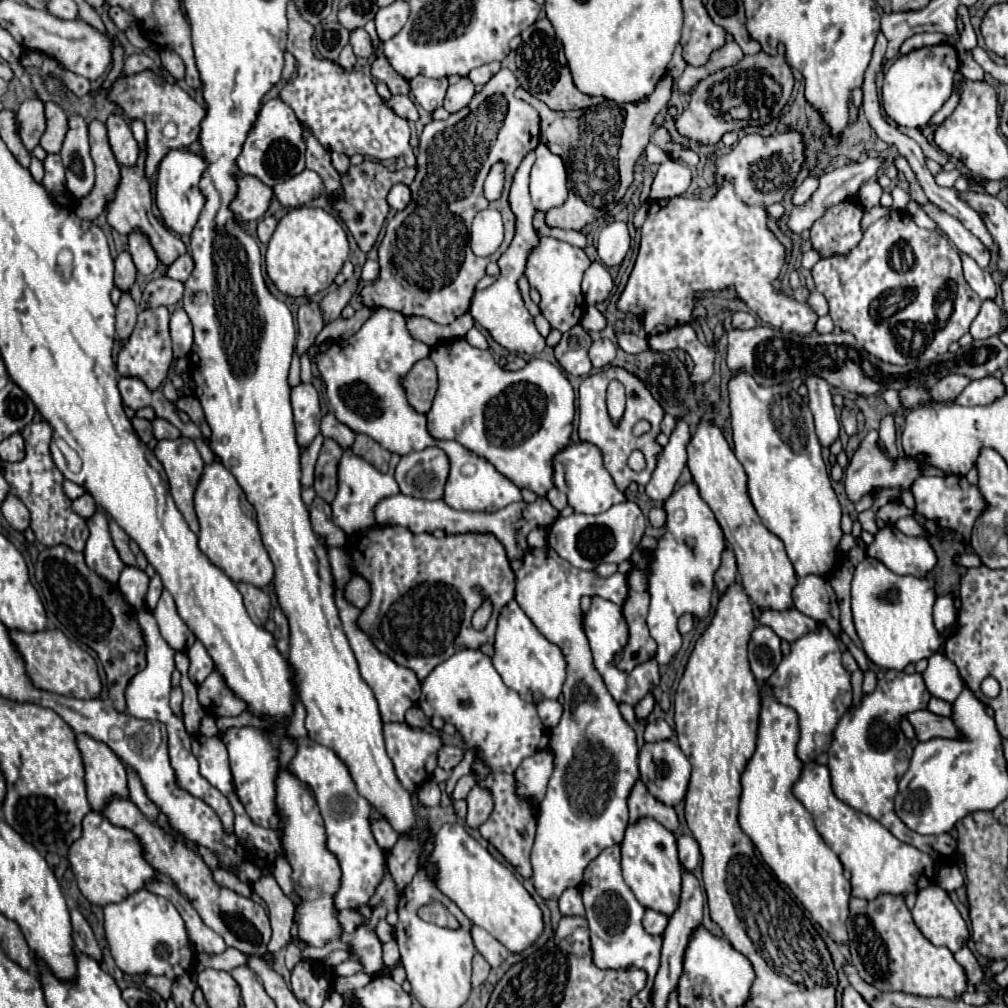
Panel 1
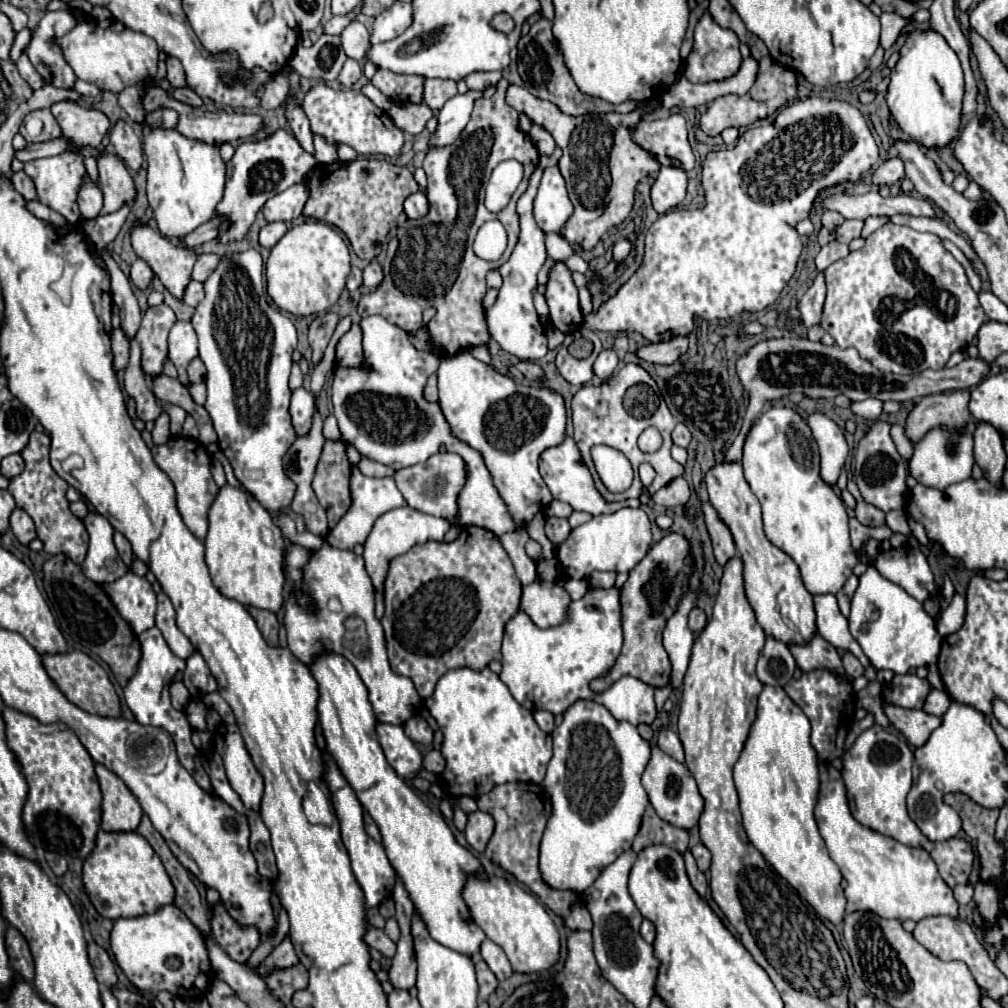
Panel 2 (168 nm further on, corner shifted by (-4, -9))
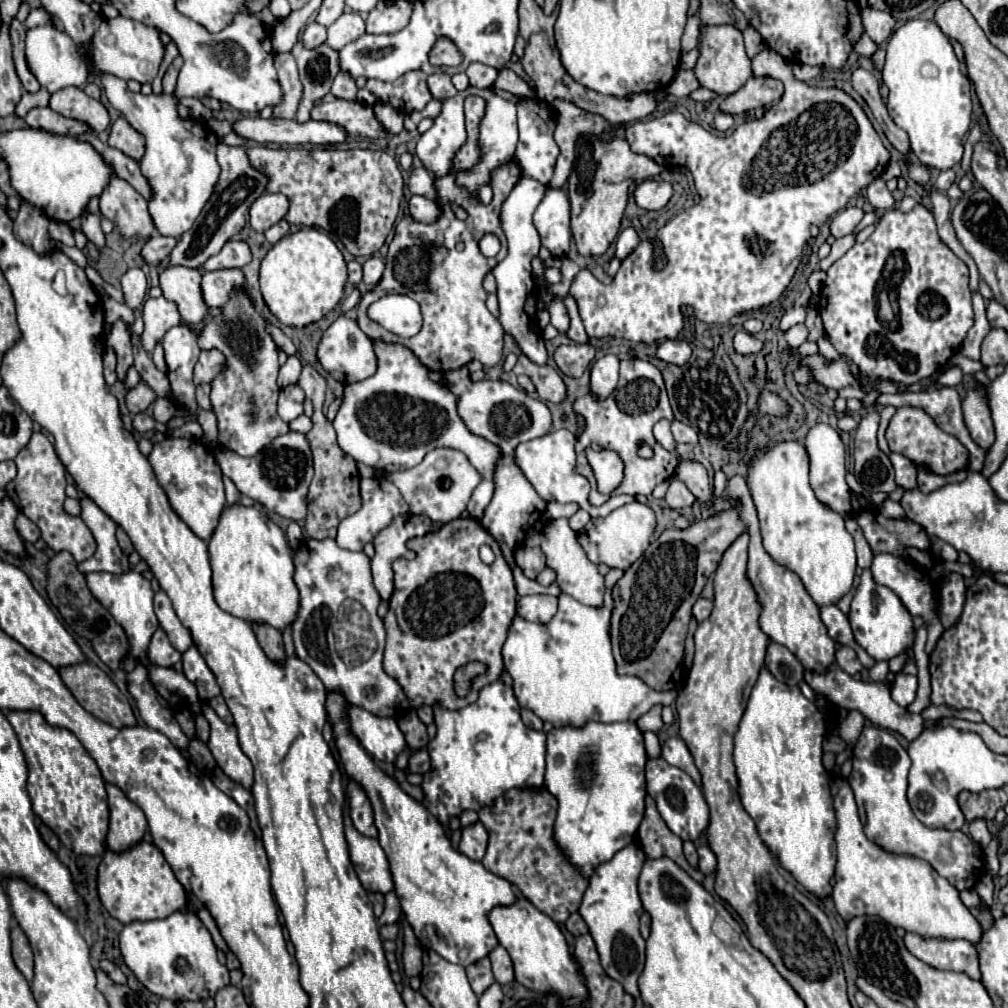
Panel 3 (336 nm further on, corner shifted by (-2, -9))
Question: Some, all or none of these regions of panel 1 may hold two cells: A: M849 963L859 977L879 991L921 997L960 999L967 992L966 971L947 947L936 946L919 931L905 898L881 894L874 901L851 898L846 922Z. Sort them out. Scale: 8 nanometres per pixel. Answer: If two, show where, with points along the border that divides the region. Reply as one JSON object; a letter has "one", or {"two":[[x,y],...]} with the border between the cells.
{"A":"one"}

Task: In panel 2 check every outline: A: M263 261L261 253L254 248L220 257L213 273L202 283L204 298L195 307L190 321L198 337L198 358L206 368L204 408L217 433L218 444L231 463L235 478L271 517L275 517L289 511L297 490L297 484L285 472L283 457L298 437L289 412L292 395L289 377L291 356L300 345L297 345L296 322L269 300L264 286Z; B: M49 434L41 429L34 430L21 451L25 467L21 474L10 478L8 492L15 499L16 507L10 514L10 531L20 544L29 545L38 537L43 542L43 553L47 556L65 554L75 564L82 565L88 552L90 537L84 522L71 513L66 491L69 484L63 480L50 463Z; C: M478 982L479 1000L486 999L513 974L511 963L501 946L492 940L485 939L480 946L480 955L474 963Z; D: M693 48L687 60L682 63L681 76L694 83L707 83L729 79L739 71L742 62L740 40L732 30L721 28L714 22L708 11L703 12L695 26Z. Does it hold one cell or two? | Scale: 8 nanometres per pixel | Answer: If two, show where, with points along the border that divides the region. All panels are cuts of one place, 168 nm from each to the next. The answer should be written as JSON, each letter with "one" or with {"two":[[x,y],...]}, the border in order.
{"A":"one","B":{"two":[[16,507],[20,507],[30,517],[34,523],[37,536]]},"C":{"two":[[479,958],[482,959],[499,983]]},"D":"one"}

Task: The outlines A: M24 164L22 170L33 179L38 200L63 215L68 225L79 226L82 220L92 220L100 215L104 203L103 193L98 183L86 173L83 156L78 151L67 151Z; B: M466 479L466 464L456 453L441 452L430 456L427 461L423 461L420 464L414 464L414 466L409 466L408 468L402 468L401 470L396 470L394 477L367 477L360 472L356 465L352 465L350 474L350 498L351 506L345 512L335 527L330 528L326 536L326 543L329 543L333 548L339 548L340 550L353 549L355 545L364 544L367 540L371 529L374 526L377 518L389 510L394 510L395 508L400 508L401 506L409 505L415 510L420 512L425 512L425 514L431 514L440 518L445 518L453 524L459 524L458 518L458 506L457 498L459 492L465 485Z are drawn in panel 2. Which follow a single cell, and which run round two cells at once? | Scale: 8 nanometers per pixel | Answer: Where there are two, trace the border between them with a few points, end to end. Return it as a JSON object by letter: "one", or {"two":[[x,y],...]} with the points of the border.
{"A":{"two":[[86,173],[82,177],[76,193],[78,211],[83,219]]},"B":{"two":[[394,477],[396,488],[406,504]]}}

